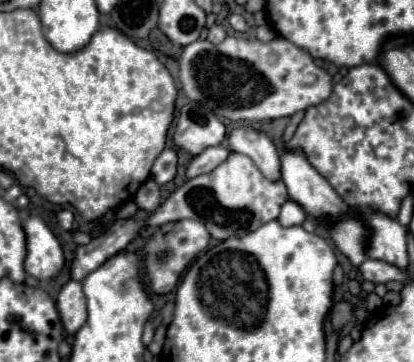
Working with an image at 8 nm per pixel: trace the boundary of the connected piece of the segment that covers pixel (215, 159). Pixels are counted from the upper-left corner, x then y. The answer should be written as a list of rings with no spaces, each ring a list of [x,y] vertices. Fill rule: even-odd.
[[[226,145],[208,147],[206,151],[202,151],[200,155],[196,155],[196,157],[190,161],[188,171],[186,171],[188,179],[198,177],[198,175],[202,175],[202,173],[210,173],[216,165],[220,165],[220,163],[224,163],[224,161],[228,159],[228,153],[232,153],[232,149],[226,147]]]

